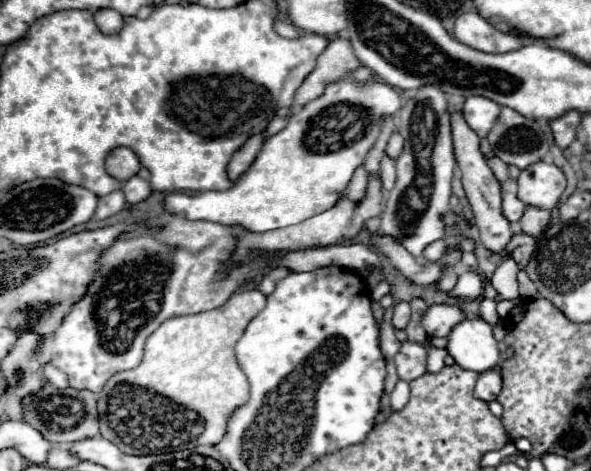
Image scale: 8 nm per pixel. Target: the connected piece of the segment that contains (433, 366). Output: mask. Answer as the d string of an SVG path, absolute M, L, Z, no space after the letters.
M431 347L429 351L429 357L427 357L427 371L429 373L437 373L443 369L443 359L445 359L447 351L445 349L437 349L437 347Z

